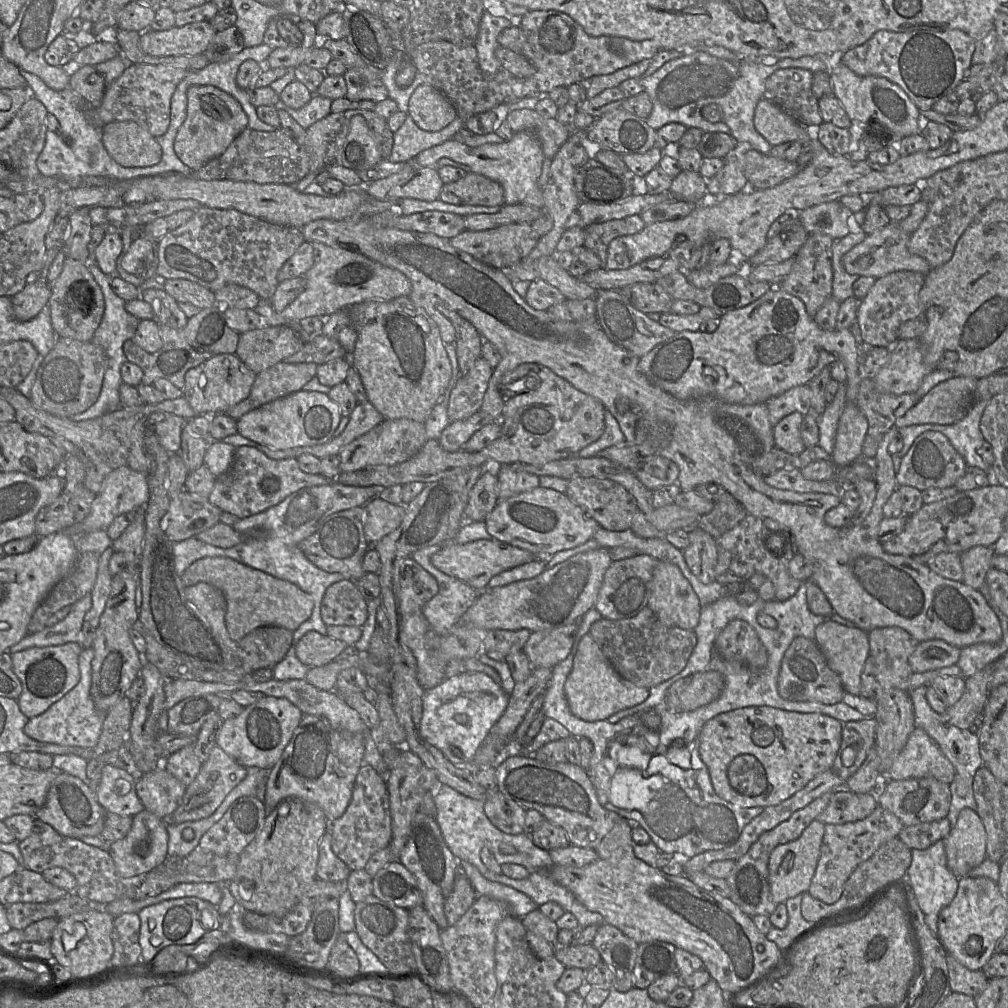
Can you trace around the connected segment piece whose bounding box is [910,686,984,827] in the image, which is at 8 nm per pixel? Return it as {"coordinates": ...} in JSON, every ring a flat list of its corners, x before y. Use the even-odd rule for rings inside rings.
{"coordinates":[[920,686,910,692,910,697,914,713,915,728,923,729,934,743,938,746,943,755,950,761,955,768,955,777,950,784,951,802,947,819,951,827,954,827,960,811,970,808,976,812,977,805,973,794,973,779,977,770,984,764,980,755,978,736,971,733,969,729,960,729,956,726,947,725,940,721,940,714,935,712,926,699,926,686],[958,786,966,787,965,796,959,796,956,792]]}

